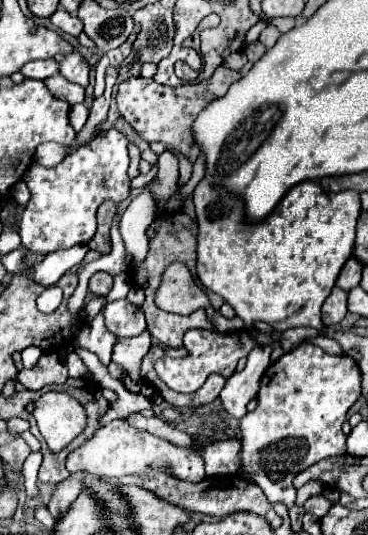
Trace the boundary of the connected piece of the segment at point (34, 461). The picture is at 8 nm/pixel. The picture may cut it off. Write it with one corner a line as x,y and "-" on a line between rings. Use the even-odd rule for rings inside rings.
32,452
23,464
22,475
24,477
26,494
32,498
40,495
39,489
37,487
37,476
41,463
42,453

